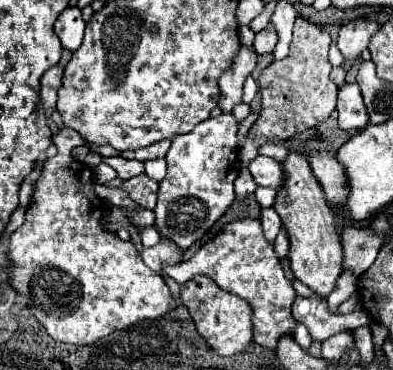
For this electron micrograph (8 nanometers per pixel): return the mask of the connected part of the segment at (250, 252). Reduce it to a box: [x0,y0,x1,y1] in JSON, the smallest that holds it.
[166,217,296,351]

